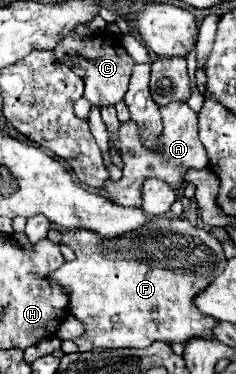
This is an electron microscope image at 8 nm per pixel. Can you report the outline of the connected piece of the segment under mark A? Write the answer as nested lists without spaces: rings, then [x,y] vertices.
[[[172,102],[160,108],[162,114],[162,134],[156,140],[154,148],[146,148],[140,140],[140,128],[134,120],[122,122],[116,136],[110,136],[110,144],[118,150],[122,162],[124,162],[124,174],[120,182],[106,180],[102,190],[108,194],[108,198],[120,206],[142,206],[142,184],[148,178],[164,180],[170,188],[180,188],[184,184],[184,174],[188,170],[202,170],[208,168],[208,156],[206,150],[198,138],[198,118],[196,112],[188,104]]]

